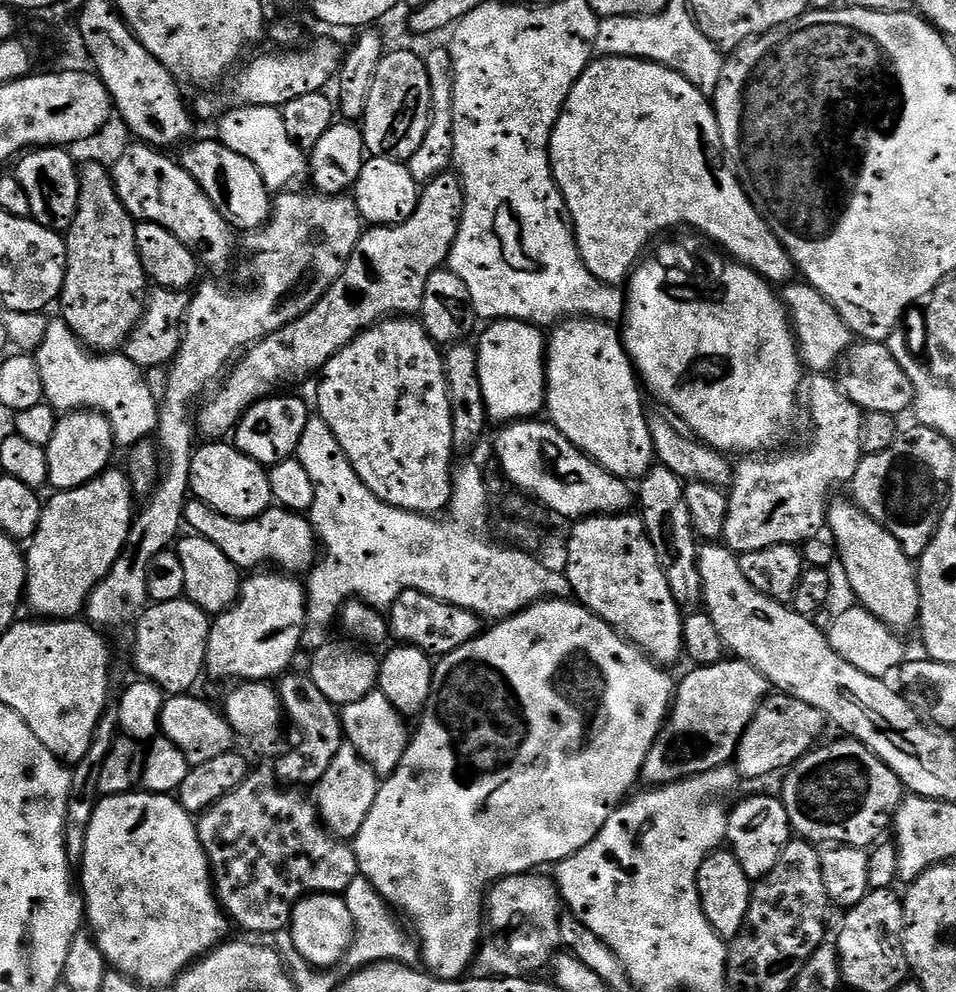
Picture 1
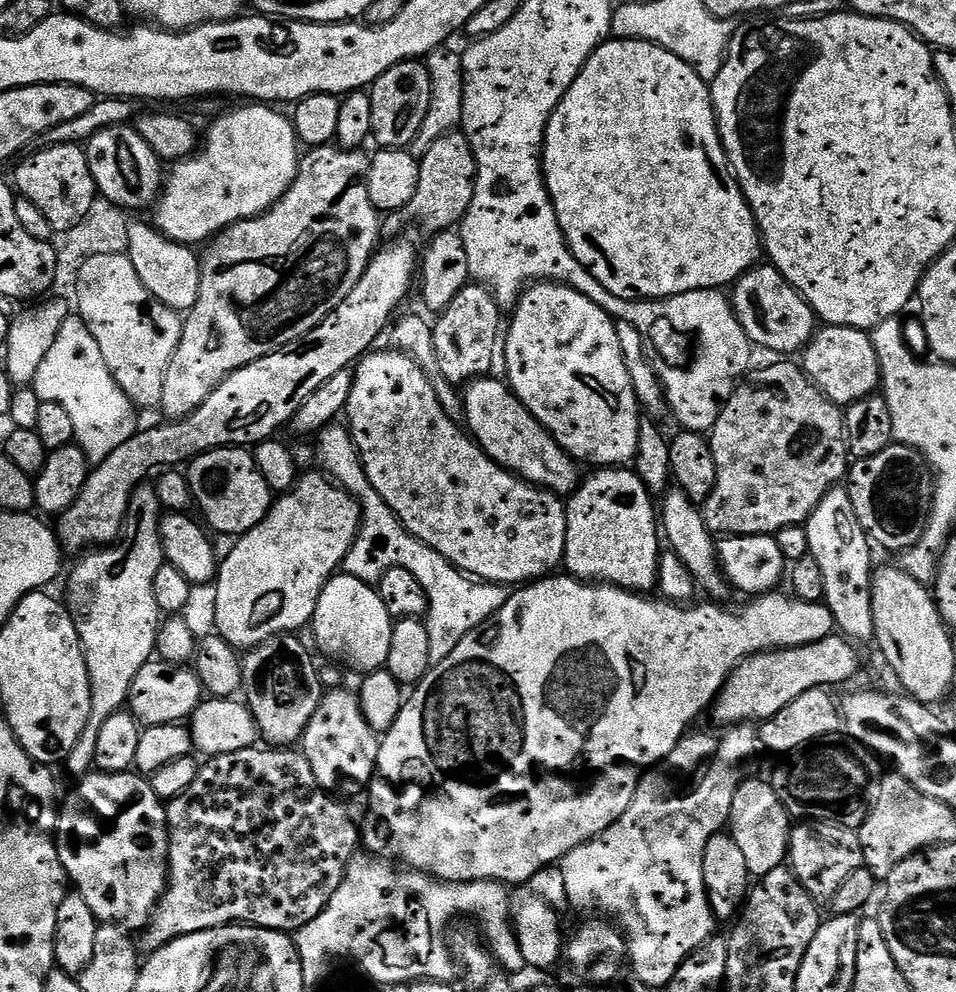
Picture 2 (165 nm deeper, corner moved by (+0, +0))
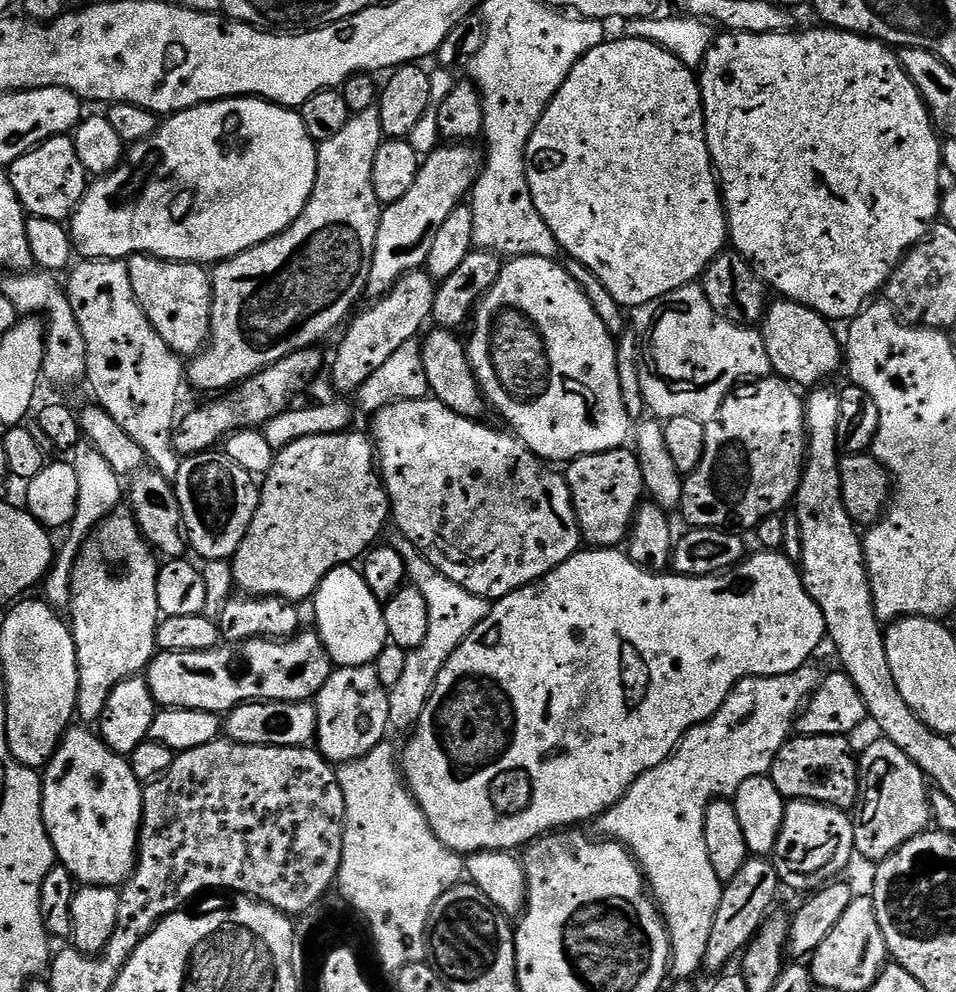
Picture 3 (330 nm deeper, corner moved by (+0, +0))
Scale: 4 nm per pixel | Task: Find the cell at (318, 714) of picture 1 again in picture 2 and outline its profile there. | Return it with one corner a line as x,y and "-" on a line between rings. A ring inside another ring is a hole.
296,634
275,636
256,648
247,649
240,661
243,699
252,711
252,717
256,719
259,735
263,739
265,736
269,740
265,741
272,746
296,746
303,741
306,726
310,726
310,718
314,718
314,710
318,710
318,702
326,691
320,683
320,668
312,661
307,646
300,638

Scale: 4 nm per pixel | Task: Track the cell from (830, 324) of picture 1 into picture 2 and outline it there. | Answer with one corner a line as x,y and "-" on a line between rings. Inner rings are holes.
770,262
761,263
742,274
739,280
730,288
732,313
738,318
742,330
747,334
753,345
769,348
772,352
785,352
785,357
792,358
795,354
803,353
804,347
810,343
812,336
818,331
818,317
816,311
809,306
806,298
791,284
784,275

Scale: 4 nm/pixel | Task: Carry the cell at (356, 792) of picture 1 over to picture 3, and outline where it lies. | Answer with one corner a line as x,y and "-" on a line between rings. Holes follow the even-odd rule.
354,666
353,668
337,667
332,677
322,686
322,690
316,697
316,734
315,747
321,756
333,766
349,764
374,750
380,744
385,743
387,732
390,732
388,719
390,718
390,702
388,701
389,689
382,686
375,667

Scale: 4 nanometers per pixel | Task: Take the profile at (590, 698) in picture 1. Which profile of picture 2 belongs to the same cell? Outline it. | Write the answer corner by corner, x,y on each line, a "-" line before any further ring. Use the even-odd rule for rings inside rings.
549,574
535,582
529,582
517,587
515,591
509,595
507,602
504,603
486,623
478,626
470,634
466,634
466,638
462,638
462,642
458,642
458,646
454,646
454,650
450,650
448,657
442,658
442,662
433,664
432,667
428,669
426,675
422,677
420,683
411,689
410,695
405,699
402,710
394,722
394,726
390,731
383,733
380,741
376,774
372,777
370,785
372,797
368,800
368,813
364,816
364,824
362,820
362,844
371,855
383,856
385,858
395,857
397,861
403,862
411,869
418,872
426,872
429,876
434,876
436,879
443,880
449,884
469,884
472,880
494,880
497,882
509,882
508,880
531,881
534,874
538,874
543,868
555,865
557,862
563,860
566,854
570,854
570,850
574,850
578,846
590,842
595,836
602,834
602,830
606,830
614,822
618,822
618,818
622,818
622,814
626,814
626,806
630,806
630,802
636,793
636,788
640,784
641,776
653,766
659,765
668,759
668,755
672,753
674,746
678,746
678,742
683,740
689,729
693,727
691,724
695,722
696,716
702,715
703,712
705,715
705,713
709,711
715,696
720,692
725,681
728,680
729,674
732,673
733,669
738,667
745,656
753,656
759,652
771,652
774,648
797,648
798,646
806,646
810,642
818,642
822,638
833,635
834,629
836,628
836,620
830,614
827,604
823,602
807,604
788,594
785,594
785,596
780,596
781,594
757,596
744,602
748,604
742,605
737,612
731,612
730,609
724,608
728,606
720,602
707,602
708,604
693,603
691,606
681,606
679,603
669,602
663,598
651,600
653,598
651,595
627,592
625,588
613,588
610,584
593,584
591,582
577,580
576,577
567,574
561,574
561,576
556,575
560,574

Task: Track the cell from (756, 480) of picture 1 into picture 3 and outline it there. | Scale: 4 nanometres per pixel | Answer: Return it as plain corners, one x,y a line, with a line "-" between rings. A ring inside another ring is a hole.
773,374
741,383
724,399
715,418
705,423
706,450
698,470
684,476
679,511
684,512
692,528
754,530
766,518
783,513
783,508
795,501
808,454
805,401
799,394
787,380

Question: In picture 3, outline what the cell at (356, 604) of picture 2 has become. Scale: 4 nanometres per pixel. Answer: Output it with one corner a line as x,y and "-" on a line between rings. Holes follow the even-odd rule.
341,566
330,570
316,587
315,631
320,633
328,653
332,655
333,665
341,668
375,665
378,654
390,642
386,630
384,604
366,586
363,571
352,566

